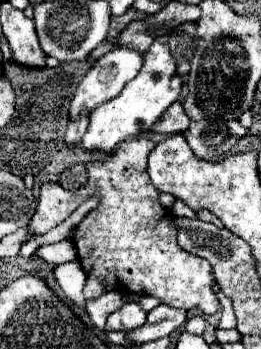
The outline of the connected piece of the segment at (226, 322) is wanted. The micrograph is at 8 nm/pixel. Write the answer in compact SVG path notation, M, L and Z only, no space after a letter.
M214 279L214 290L222 305L222 318L218 322L218 328L222 330L230 330L230 328L236 328L236 316L234 316L234 310L232 310L231 300L220 290L220 287Z

